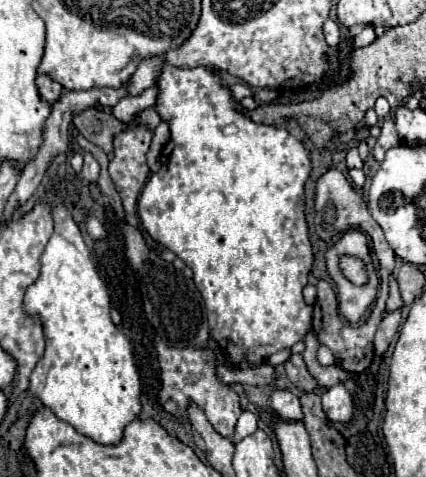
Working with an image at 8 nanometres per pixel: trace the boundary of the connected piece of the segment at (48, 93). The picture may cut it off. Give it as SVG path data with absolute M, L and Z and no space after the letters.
M38 75L36 85L38 85L38 91L40 91L40 97L46 99L46 101L50 101L50 103L54 103L56 97L60 97L60 93L62 93L62 85L56 83L48 75Z

